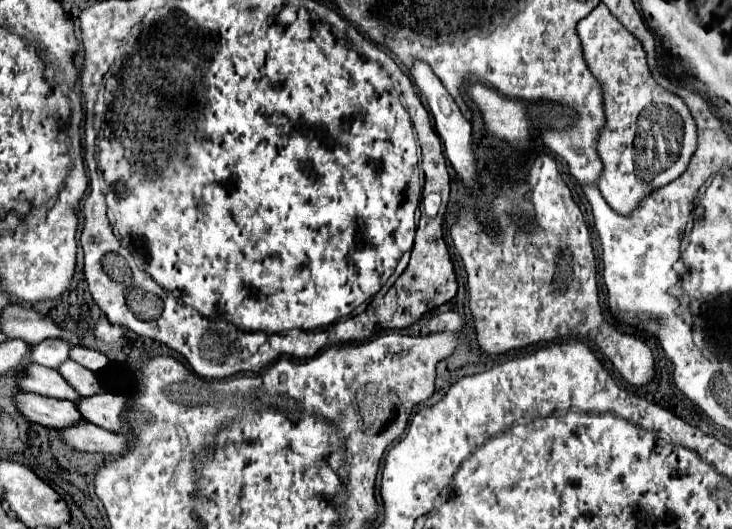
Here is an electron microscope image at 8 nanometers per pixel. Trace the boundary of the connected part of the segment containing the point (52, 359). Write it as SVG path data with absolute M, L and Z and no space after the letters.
M47 340L39 346L33 346L31 358L37 364L57 368L63 360L69 360L69 350L71 350L71 346L67 346L67 342L63 342L63 340Z

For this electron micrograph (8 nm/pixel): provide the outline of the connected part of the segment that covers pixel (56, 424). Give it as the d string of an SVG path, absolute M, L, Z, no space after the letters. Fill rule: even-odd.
M19 392L17 404L21 414L29 422L37 422L47 428L61 430L83 422L83 416L77 410L75 402L69 402L69 400L55 400L55 398L47 398L31 392Z

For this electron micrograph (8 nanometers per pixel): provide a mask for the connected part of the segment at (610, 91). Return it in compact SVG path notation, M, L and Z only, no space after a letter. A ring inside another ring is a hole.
M603 2L579 22L577 32L587 66L599 78L605 94L607 126L603 128L603 138L599 138L599 156L603 158L603 182L599 182L599 190L617 214L629 216L647 196L687 170L697 150L697 124L683 98L655 82L643 44L613 18ZM675 120L683 122L683 144L681 126L675 128Z

